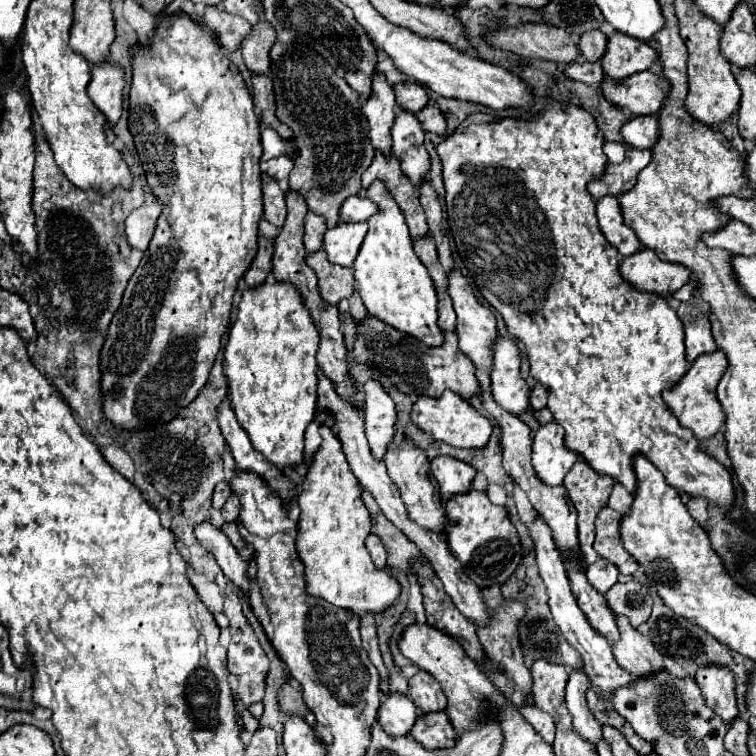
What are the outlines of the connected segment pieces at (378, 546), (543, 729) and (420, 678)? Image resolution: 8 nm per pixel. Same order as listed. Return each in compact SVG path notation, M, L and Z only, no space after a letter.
M369 535L369 537L367 537L367 549L369 549L369 553L371 553L371 559L373 559L375 567L377 567L377 569L385 569L385 557L387 557L387 553L385 553L385 547L383 547L383 543L379 541L377 535Z
M523 705L519 707L519 713L523 715L525 721L529 721L535 731L547 741L547 743L553 743L553 737L555 737L555 723L553 723L553 717L543 713L541 709L537 709L535 705Z
M417 671L417 675L411 677L409 697L423 713L443 711L447 705L439 683L427 671Z

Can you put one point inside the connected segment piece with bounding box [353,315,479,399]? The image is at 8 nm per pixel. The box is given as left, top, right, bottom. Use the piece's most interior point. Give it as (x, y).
(413, 368)

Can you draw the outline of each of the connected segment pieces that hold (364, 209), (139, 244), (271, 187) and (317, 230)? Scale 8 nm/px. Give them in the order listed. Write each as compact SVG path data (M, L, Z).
M353 195L343 201L341 211L339 211L339 219L345 223L357 223L357 221L365 221L373 213L377 213L377 205L373 201Z
M149 201L149 203L143 203L125 219L125 235L131 247L141 251L147 249L155 231L157 217L161 215L161 209L163 205L159 201Z
M263 173L263 217L273 223L275 227L281 227L287 217L287 205L285 205L285 191L277 185L273 177Z
M309 211L305 217L305 249L307 249L307 253L315 253L321 249L325 229L327 229L325 221L319 215Z

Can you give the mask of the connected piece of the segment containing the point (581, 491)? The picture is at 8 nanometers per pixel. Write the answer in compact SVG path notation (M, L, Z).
M579 459L575 467L565 477L565 487L569 491L571 503L577 509L577 527L579 527L579 547L585 555L585 563L591 565L597 561L597 553L593 551L593 537L595 537L595 517L607 505L609 495L613 491L613 477L597 475L593 467Z

